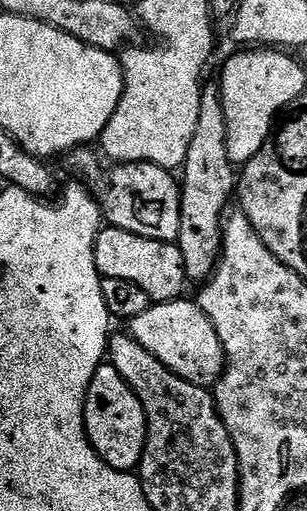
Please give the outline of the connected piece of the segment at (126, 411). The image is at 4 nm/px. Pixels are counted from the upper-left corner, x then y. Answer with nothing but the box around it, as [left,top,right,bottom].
[83,363,147,471]

